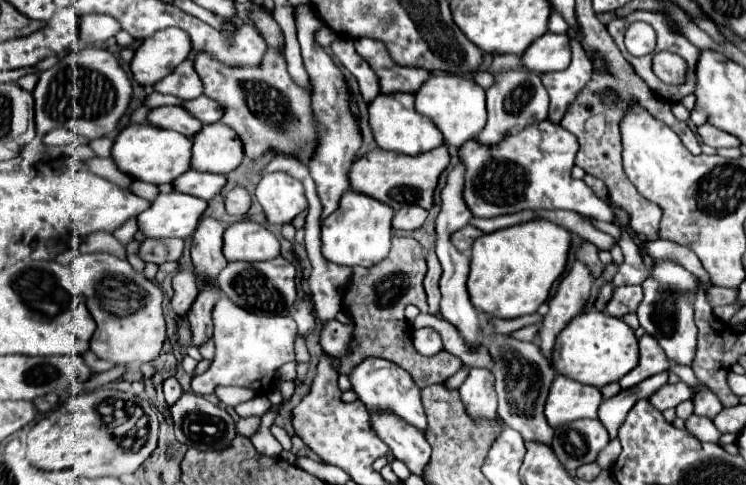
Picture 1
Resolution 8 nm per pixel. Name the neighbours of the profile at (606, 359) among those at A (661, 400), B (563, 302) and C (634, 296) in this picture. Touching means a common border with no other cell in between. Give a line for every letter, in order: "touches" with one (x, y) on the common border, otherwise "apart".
A: apart
B: touches (562, 329)
C: touches (612, 315)

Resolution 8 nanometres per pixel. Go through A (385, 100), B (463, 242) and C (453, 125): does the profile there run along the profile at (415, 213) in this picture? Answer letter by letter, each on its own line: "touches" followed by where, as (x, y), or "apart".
A: apart
B: apart
C: apart

